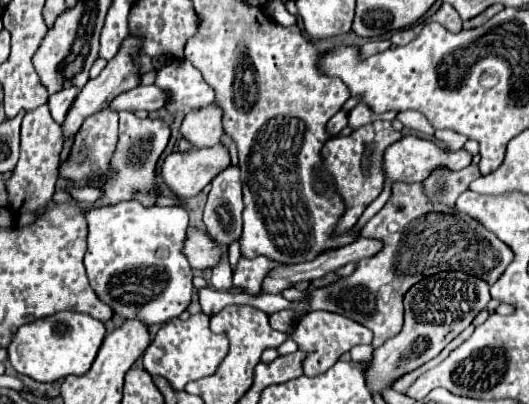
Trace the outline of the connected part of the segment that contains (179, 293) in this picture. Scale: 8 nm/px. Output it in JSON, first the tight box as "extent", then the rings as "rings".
{"extent":[84,201,192,325],"rings":[[[124,201],[94,209],[88,219],[88,251],[84,265],[96,295],[124,319],[140,319],[148,325],[178,317],[192,299],[192,269],[182,253],[188,213],[182,207],[144,207]]]}

